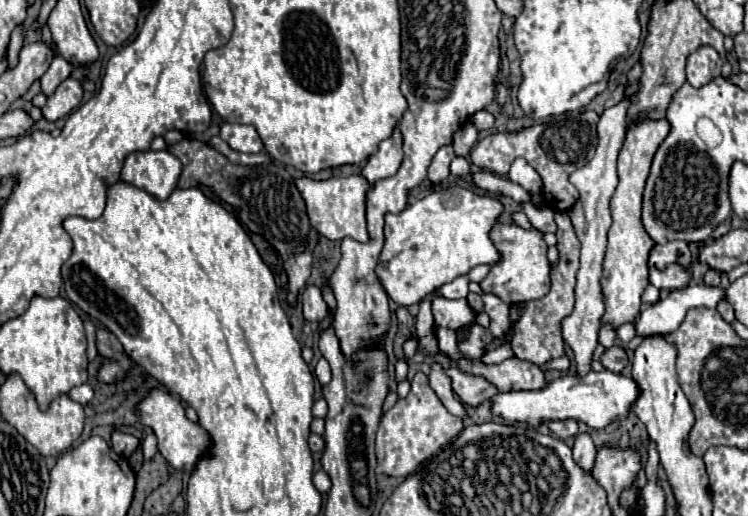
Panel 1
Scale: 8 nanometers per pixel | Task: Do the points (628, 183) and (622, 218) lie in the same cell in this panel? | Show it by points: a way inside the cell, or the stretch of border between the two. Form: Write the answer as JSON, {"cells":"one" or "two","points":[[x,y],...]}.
{"cells":"one","points":[[620,201]]}

